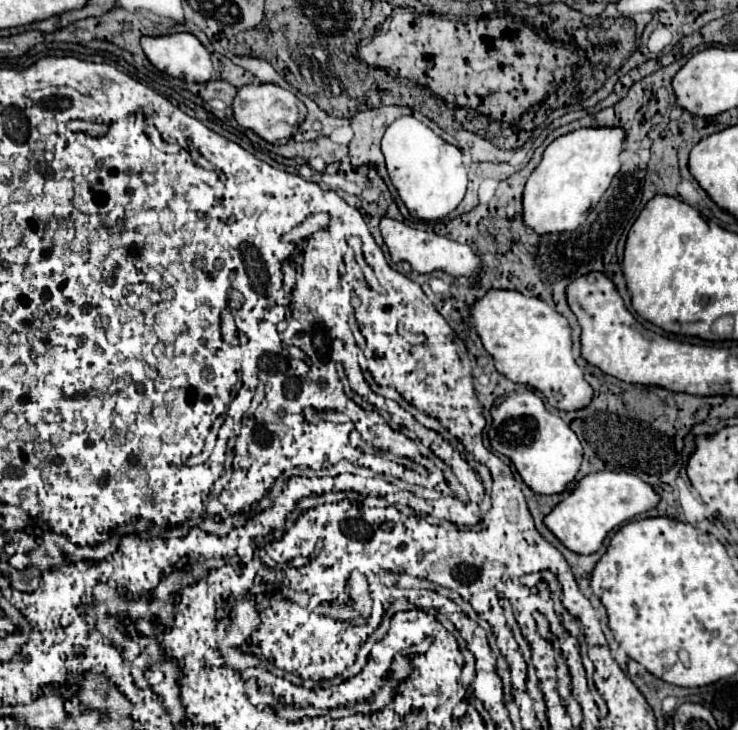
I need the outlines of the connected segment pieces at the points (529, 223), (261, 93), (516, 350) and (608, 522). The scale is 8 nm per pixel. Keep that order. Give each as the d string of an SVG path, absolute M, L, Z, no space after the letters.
M620 127L578 129L554 139L546 147L540 165L528 177L522 193L522 217L526 227L534 229L534 233L562 233L574 231L586 221L586 213L596 207L620 169L624 139L626 133Z
M272 83L246 85L246 87L238 89L232 109L234 109L234 119L238 121L238 125L242 125L244 129L252 129L258 137L262 137L264 141L274 143L274 145L288 141L294 135L296 125L304 117L304 105L300 103L300 99L292 91L286 91Z
M490 289L472 307L472 325L474 325L476 333L480 335L486 351L494 357L496 369L502 375L506 375L510 381L530 385L530 387L542 391L548 397L550 405L560 409L560 411L578 411L578 409L584 409L592 401L594 389L584 379L584 373L576 365L574 355L572 355L572 337L570 337L572 329L570 329L570 323L568 323L566 317L562 317L558 311L554 311L544 301L540 301L536 297L526 297L518 291Z
M598 471L586 475L570 493L570 497L560 501L552 509L552 513L546 515L544 523L570 551L580 555L590 555L602 547L606 535L612 529L620 527L622 523L630 521L640 513L654 509L660 503L660 499L662 497L654 491L654 487L642 481L638 475Z

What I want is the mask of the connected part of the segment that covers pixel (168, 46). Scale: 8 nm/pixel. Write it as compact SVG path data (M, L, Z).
M190 33L142 37L142 49L158 71L172 77L194 83L206 83L212 77L210 53Z

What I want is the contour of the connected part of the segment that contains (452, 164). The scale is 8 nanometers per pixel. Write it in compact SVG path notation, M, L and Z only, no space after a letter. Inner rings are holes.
M414 117L396 119L382 137L382 153L388 175L412 217L434 221L452 213L466 193L466 167L458 147L440 139L430 127Z

